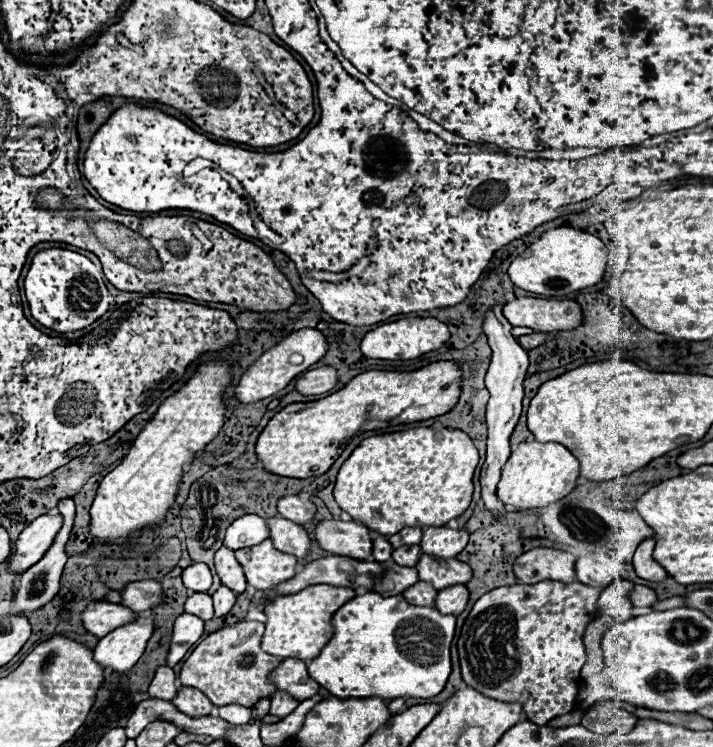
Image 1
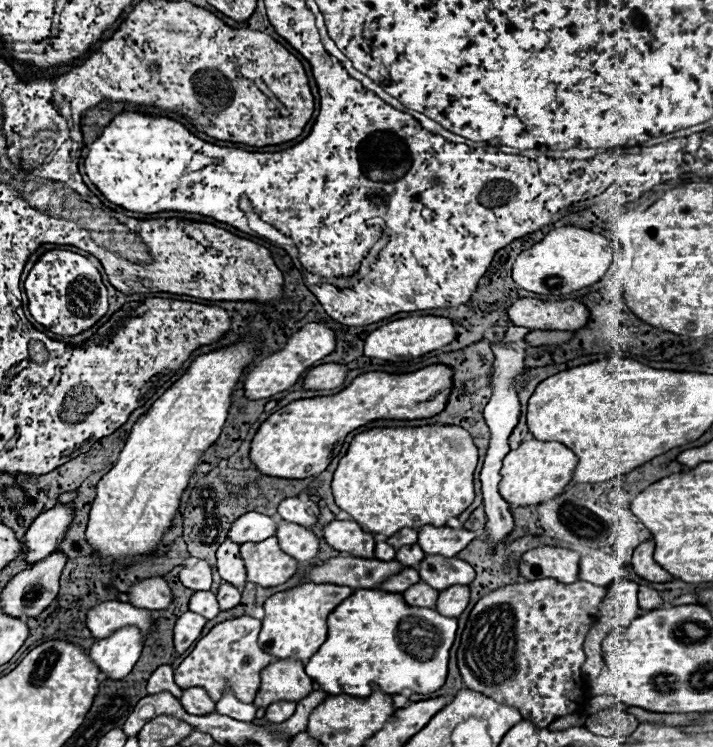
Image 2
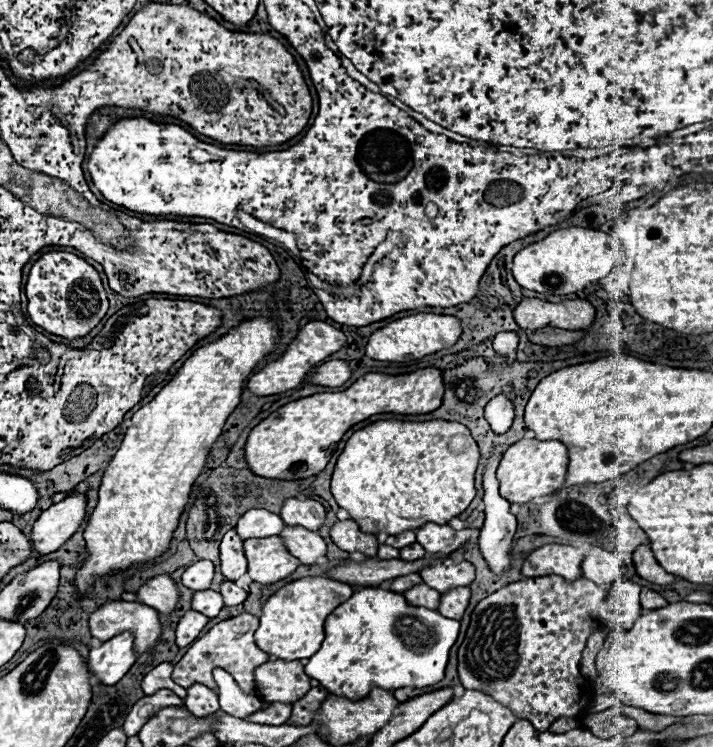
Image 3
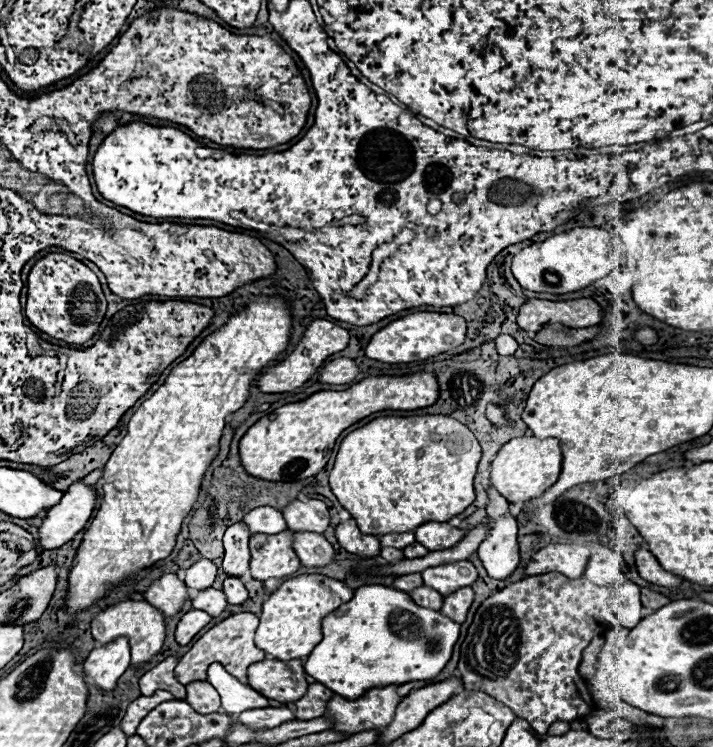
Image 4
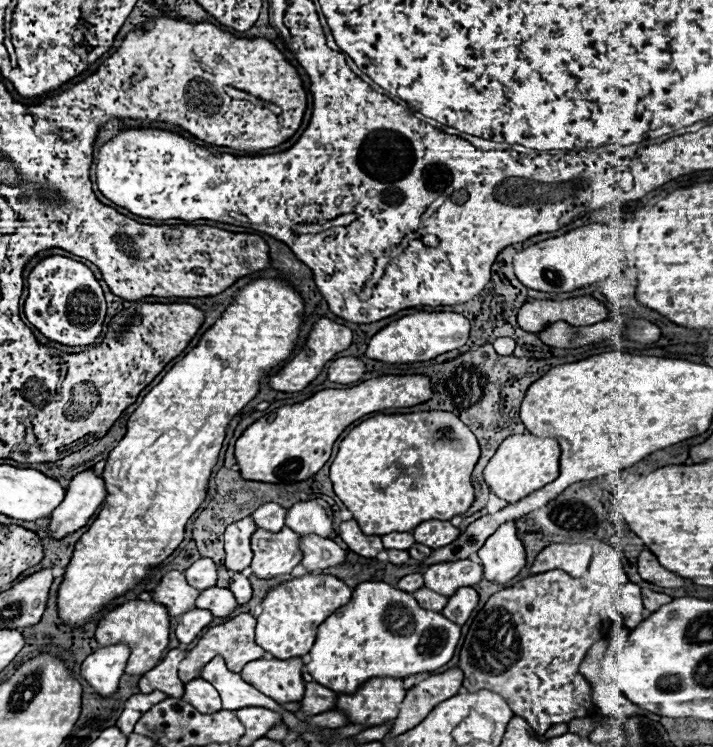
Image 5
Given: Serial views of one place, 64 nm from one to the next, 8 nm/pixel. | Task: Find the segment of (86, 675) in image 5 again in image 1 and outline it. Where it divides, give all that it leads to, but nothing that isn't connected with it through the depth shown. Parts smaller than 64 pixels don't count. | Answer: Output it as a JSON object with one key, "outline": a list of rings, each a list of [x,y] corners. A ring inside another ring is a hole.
{"outline":[[[152,616],[138,618],[130,624],[112,630],[96,644],[94,660],[112,672],[126,674],[144,654],[146,642],[152,636],[152,628],[154,628],[152,622],[154,622]]]}

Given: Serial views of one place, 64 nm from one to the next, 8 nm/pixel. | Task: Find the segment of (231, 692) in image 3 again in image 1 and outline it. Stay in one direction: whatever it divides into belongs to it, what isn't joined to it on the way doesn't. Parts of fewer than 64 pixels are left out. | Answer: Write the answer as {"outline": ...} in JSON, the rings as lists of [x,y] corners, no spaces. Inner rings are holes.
{"outline":[[[226,704],[226,706],[218,706],[218,710],[220,710],[220,718],[228,718],[228,722],[236,722],[236,726],[248,724],[252,720],[252,708],[248,706]]]}

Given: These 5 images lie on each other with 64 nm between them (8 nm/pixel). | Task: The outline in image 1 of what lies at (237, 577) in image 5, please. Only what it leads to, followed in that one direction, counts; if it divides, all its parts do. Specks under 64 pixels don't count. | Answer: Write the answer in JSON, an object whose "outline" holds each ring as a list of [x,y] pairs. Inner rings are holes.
{"outline":[[[220,586],[216,590],[216,594],[212,594],[212,600],[214,600],[214,614],[226,616],[230,612],[230,608],[236,604],[236,594],[230,588]]]}

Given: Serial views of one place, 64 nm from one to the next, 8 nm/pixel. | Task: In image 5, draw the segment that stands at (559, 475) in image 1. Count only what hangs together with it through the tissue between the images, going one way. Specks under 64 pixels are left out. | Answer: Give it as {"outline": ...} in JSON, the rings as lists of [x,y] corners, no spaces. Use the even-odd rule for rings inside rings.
{"outline":[[[528,432],[514,434],[498,446],[496,454],[486,464],[484,482],[496,496],[514,504],[514,502],[522,500],[524,496],[530,496],[532,492],[544,488],[552,480],[556,480],[558,478],[558,460],[560,460],[560,446],[554,438],[538,438]]]}

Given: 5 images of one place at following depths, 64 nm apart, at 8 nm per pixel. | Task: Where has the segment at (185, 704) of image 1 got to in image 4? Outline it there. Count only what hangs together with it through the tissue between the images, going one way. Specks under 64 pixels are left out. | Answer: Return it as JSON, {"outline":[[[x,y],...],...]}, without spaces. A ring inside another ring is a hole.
{"outline":[[[190,682],[186,686],[184,700],[194,710],[200,710],[200,714],[212,714],[212,710],[220,710],[220,696],[208,682]]]}

